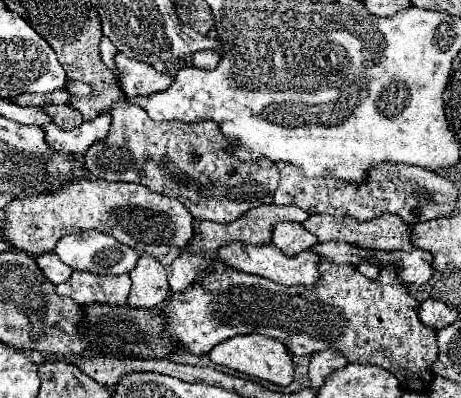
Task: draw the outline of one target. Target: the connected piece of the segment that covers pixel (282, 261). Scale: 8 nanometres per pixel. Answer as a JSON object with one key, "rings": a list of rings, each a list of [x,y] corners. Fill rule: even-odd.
{"rings":[[[232,241],[226,247],[218,249],[218,257],[216,259],[220,263],[224,263],[226,267],[240,269],[240,271],[252,273],[252,275],[260,275],[264,279],[270,279],[270,281],[282,283],[282,285],[312,285],[312,283],[316,283],[320,279],[320,271],[318,271],[320,257],[316,257],[312,251],[286,255],[274,243],[262,245],[262,247],[254,247],[254,245],[244,245],[244,243]]]}

